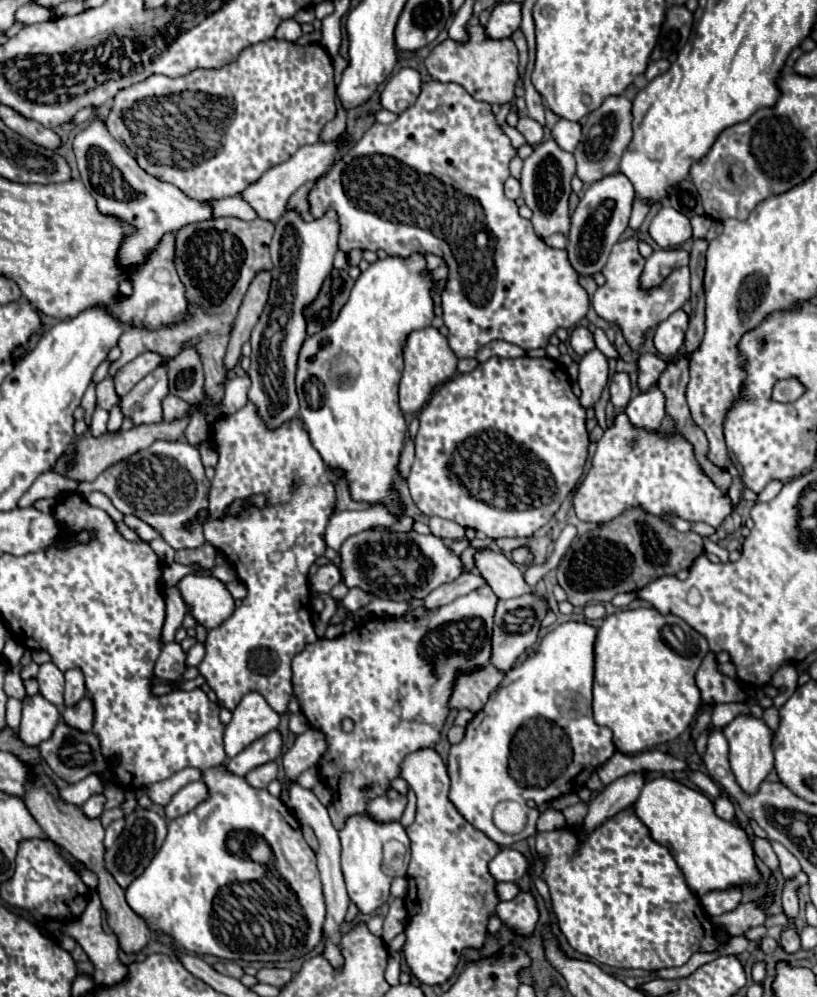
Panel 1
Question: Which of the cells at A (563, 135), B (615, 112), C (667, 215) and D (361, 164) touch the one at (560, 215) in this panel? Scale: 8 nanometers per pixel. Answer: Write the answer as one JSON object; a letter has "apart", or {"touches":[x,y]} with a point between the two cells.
{"A":{"touches":[559,144]},"B":{"touches":[575,162]},"C":"apart","D":{"touches":[535,230]}}

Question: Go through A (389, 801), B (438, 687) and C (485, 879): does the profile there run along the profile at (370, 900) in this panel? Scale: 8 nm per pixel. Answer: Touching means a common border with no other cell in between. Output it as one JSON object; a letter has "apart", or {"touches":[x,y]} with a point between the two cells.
{"A":{"touches":[380,821]},"B":{"touches":[350,815]},"C":{"touches":[410,850]}}

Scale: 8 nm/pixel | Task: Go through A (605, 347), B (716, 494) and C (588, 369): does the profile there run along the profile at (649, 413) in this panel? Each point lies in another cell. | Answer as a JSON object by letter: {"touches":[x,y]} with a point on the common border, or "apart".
{"A":"apart","B":{"touches":[636,425]},"C":"apart"}

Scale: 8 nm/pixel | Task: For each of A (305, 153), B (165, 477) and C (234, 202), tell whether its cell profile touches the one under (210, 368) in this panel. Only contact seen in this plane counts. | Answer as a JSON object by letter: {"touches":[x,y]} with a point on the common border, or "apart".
{"A":{"touches":[265,219]},"B":"apart","C":{"touches":[235,217]}}

